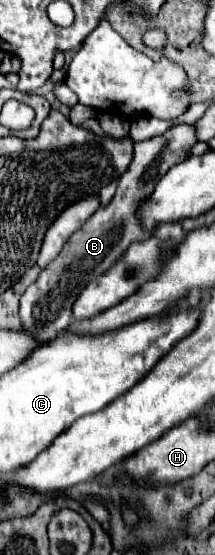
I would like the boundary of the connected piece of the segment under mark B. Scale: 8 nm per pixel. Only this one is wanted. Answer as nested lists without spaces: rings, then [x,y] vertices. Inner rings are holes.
[[[180,123],[170,127],[166,133],[136,141],[134,159],[128,171],[120,177],[116,195],[108,207],[100,207],[64,245],[62,253],[40,273],[38,281],[26,289],[20,299],[20,317],[22,327],[30,333],[34,331],[40,339],[48,341],[60,335],[72,323],[72,305],[80,291],[88,285],[90,277],[100,277],[108,271],[114,261],[124,253],[124,249],[134,241],[144,241],[152,237],[152,231],[144,231],[134,217],[138,203],[154,191],[158,179],[174,165],[184,161],[190,155],[190,149],[196,145],[196,123]]]

